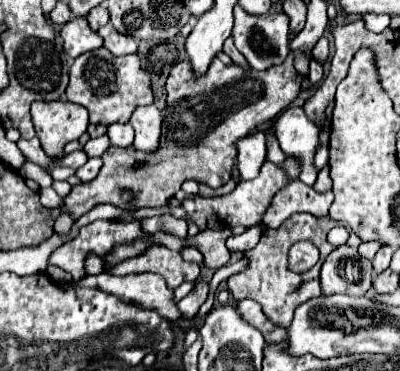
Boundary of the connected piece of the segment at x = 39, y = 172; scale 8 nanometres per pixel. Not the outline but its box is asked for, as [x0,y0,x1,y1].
[19,161,53,188]

